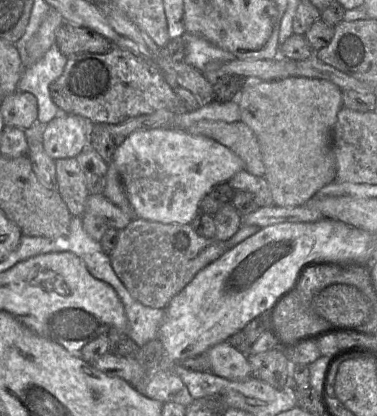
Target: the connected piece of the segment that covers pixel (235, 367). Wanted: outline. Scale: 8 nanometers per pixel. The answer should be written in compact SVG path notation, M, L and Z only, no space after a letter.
M228 342L218 343L206 351L211 362L211 372L229 380L242 380L251 376L248 357Z

